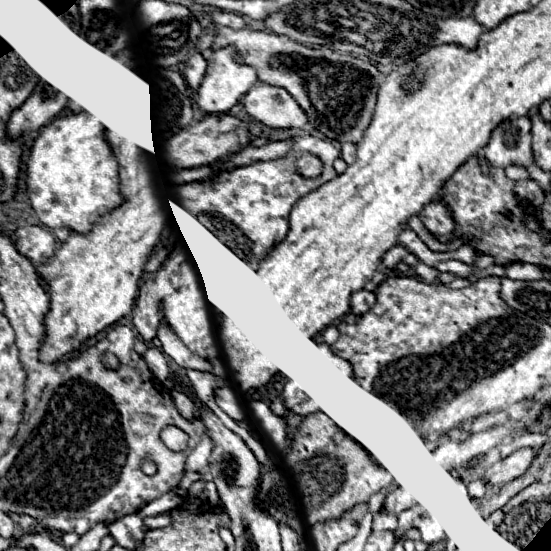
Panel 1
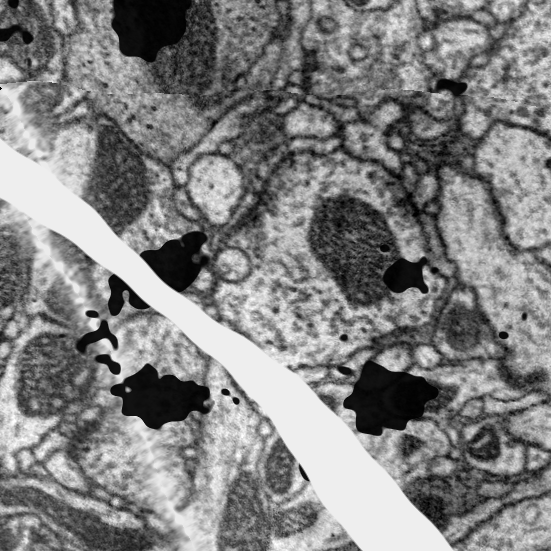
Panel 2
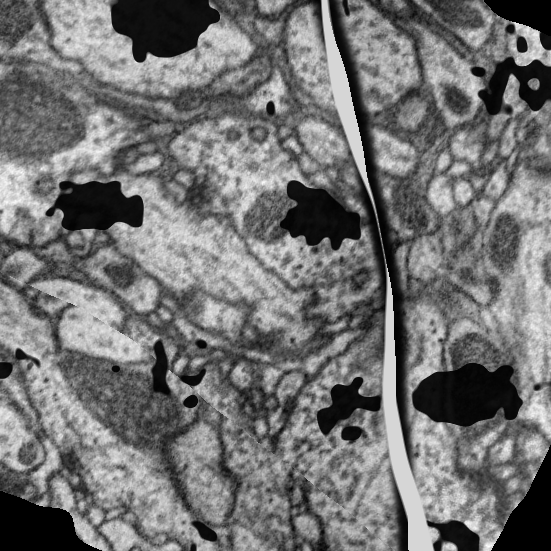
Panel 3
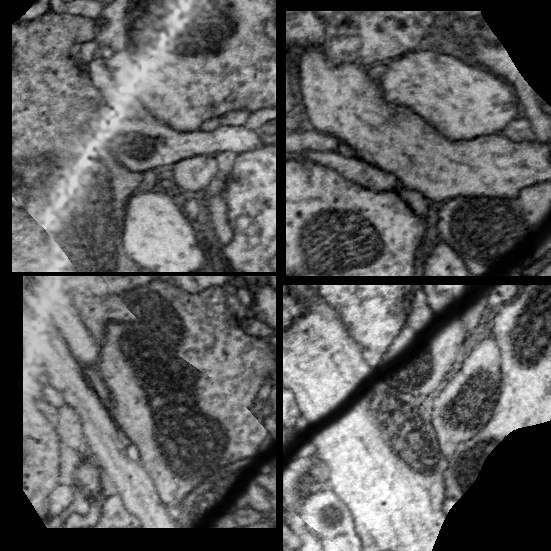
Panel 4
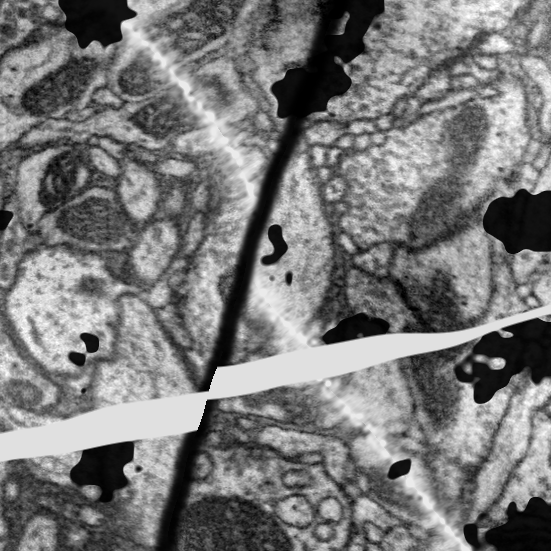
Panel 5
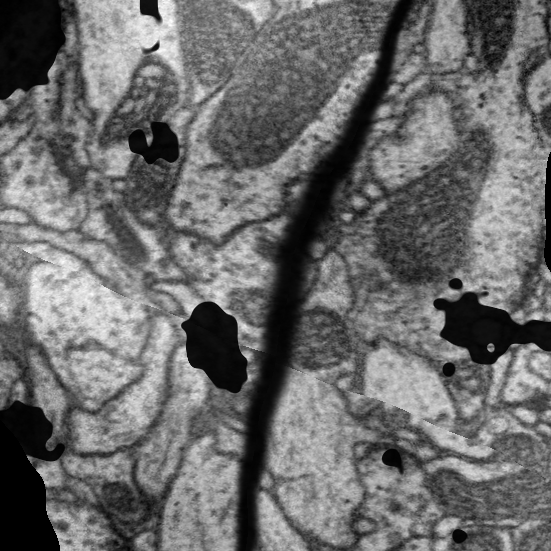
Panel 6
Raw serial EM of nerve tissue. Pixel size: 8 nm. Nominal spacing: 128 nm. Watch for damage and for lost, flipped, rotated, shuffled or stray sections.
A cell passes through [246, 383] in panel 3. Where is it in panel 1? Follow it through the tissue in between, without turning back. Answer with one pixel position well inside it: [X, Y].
[363, 302]

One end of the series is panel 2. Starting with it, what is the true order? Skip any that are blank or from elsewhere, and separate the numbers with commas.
2, 4, 1, 5, 3, 6

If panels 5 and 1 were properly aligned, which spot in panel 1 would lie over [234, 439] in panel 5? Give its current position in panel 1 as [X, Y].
[154, 370]

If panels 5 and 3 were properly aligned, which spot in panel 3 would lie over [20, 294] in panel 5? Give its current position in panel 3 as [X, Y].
[372, 14]

